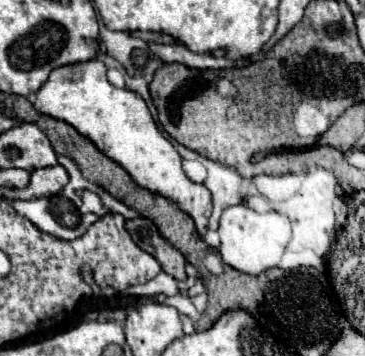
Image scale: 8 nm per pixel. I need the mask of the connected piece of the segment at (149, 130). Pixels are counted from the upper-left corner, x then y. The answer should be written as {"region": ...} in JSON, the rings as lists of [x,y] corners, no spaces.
{"region":[[[88,60],[88,62],[78,62],[78,64],[68,64],[68,66],[60,66],[56,68],[50,78],[46,80],[46,84],[38,90],[38,98],[34,102],[34,108],[46,116],[52,116],[52,118],[58,118],[58,120],[64,120],[68,122],[70,126],[74,126],[82,136],[90,138],[96,148],[100,152],[104,152],[108,158],[112,158],[114,162],[118,162],[130,176],[132,180],[154,192],[154,194],[160,194],[172,202],[176,202],[182,212],[186,212],[188,216],[194,218],[196,222],[196,230],[200,236],[206,234],[206,226],[208,226],[208,218],[212,214],[212,196],[210,196],[210,190],[202,184],[196,184],[192,182],[184,170],[182,170],[182,158],[178,156],[176,148],[172,146],[170,140],[164,138],[164,134],[158,130],[146,102],[142,96],[138,96],[136,92],[132,90],[126,90],[126,88],[116,88],[112,86],[108,80],[106,80],[106,66],[100,62],[100,60]]]}

